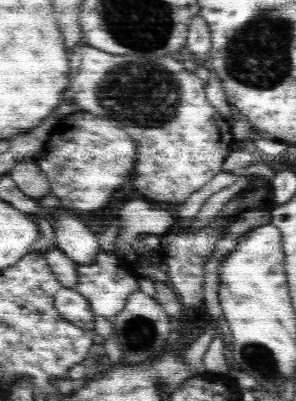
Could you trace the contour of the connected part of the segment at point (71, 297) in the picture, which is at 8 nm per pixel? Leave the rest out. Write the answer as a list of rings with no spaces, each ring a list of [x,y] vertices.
[[[61,286],[54,296],[54,305],[63,318],[68,319],[85,329],[92,329],[95,326],[95,314],[89,300],[71,288]]]

